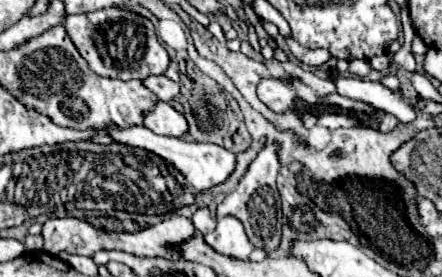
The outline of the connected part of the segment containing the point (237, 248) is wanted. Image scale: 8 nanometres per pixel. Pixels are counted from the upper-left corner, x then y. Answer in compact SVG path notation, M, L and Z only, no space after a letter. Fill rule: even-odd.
M232 216L218 220L216 230L206 234L204 242L208 242L208 246L212 246L212 250L216 250L218 254L224 254L230 258L248 260L252 252L252 244L244 232L242 222Z

